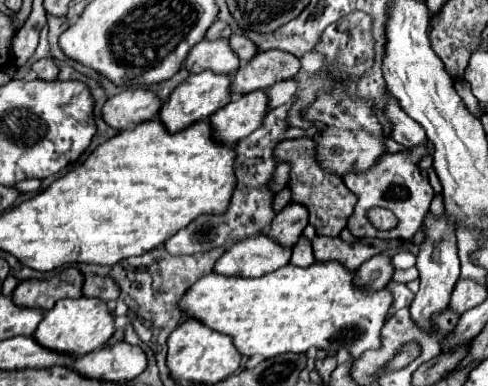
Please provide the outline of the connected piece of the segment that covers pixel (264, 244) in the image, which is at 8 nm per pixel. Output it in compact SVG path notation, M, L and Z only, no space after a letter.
M259 233L257 237L247 237L231 245L217 261L213 271L235 277L263 277L289 263L291 251L291 247L285 247L279 241L273 241L273 237Z

